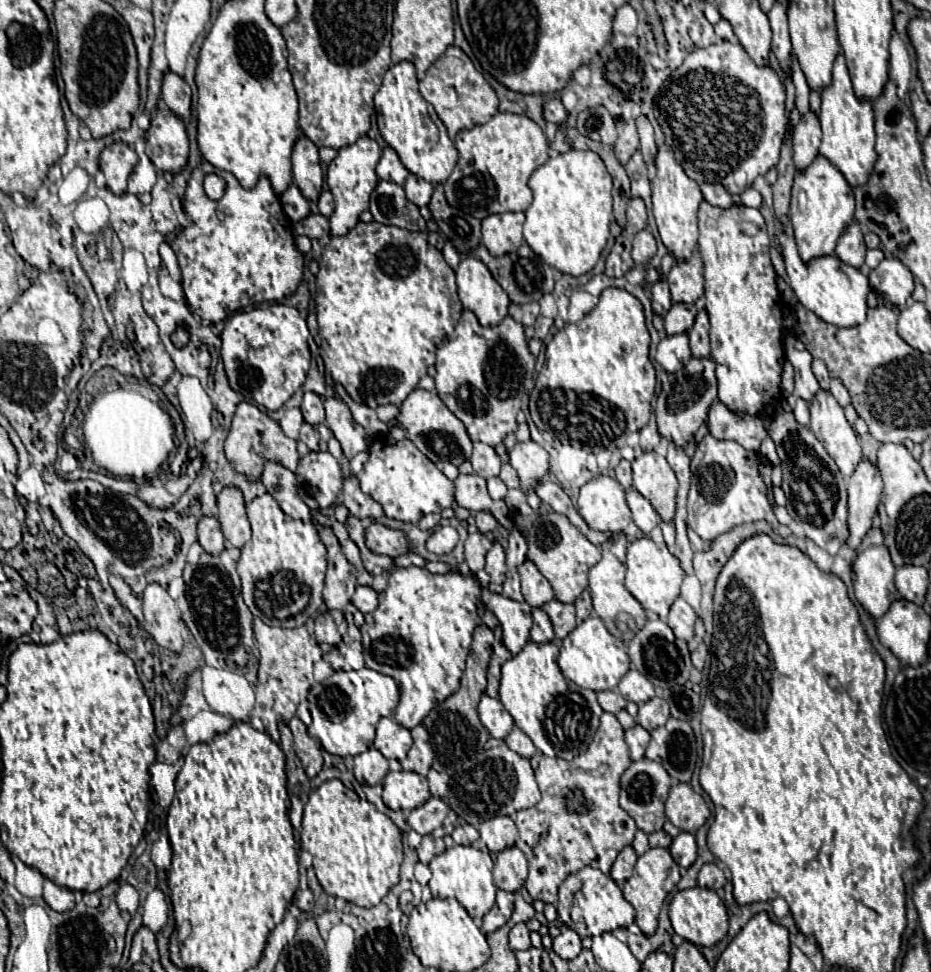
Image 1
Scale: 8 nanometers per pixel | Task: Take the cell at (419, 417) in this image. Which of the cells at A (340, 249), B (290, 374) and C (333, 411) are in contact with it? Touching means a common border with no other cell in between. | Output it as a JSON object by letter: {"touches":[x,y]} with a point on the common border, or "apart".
{"A":{"touches":[407,396]},"B":"apart","C":"apart"}

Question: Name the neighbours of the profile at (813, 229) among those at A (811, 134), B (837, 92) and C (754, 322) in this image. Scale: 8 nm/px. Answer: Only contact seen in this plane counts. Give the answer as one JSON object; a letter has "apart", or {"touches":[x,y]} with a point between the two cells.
{"A":{"touches":[808,165]},"B":{"touches":[836,168]},"C":"apart"}

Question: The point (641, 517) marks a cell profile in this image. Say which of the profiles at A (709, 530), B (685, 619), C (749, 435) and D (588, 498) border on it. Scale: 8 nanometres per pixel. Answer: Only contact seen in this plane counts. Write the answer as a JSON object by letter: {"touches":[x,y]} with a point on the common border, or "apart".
{"A":"apart","B":"apart","C":"apart","D":{"touches":[628,506]}}

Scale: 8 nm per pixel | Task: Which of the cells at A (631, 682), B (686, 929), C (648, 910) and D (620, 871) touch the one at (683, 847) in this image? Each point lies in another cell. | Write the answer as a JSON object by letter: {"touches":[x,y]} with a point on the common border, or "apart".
{"A":"apart","B":"apart","C":{"touches":[674,859]},"D":"apart"}

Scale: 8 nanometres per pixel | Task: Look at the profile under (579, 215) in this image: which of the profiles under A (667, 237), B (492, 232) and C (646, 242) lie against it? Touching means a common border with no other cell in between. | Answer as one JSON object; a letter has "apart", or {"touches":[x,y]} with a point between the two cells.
{"A":"apart","B":{"touches":[522,226]},"C":"apart"}

